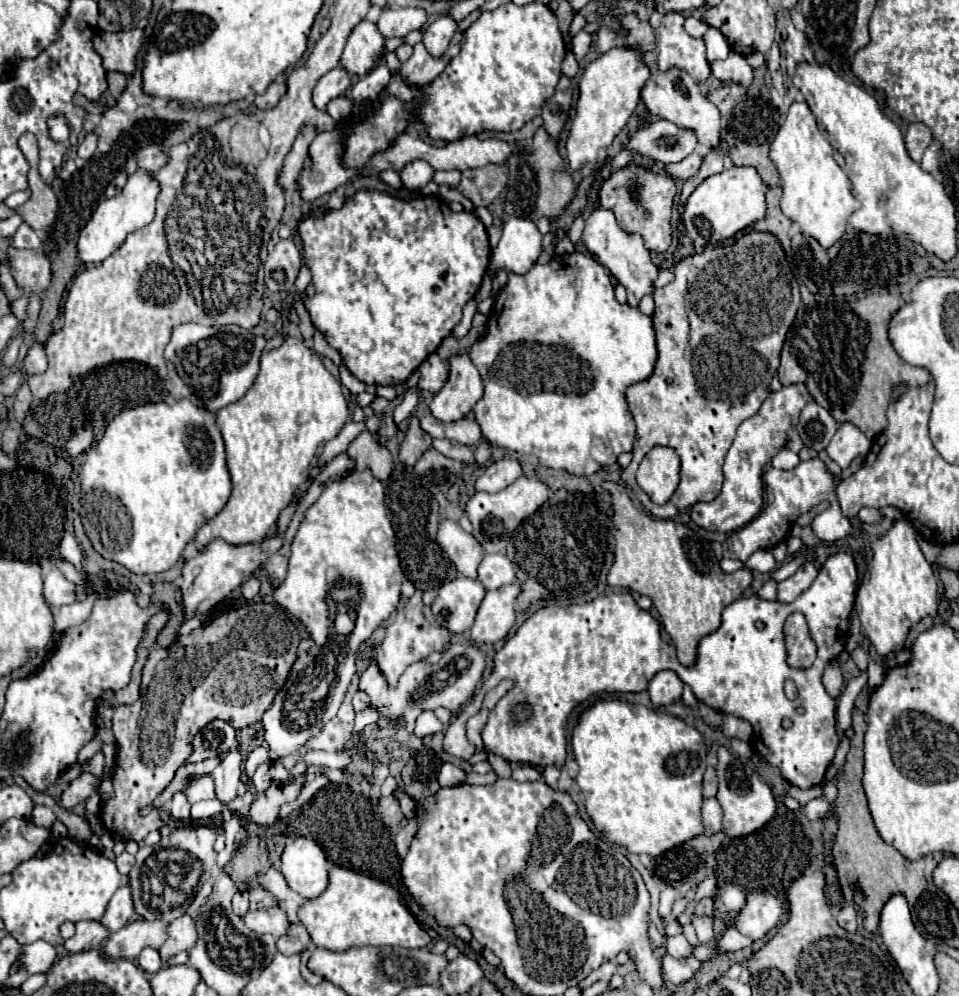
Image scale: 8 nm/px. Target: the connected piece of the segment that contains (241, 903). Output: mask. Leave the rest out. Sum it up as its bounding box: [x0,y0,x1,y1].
[233,888,249,916]

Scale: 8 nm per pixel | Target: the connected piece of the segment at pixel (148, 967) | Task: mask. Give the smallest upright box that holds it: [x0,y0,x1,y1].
[137,948,163,974]

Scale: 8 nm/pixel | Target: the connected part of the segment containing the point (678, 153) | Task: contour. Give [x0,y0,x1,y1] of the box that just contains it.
[611,120,697,168]

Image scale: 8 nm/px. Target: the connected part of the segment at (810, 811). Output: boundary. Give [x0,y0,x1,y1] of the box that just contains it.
[803,796,831,820]

